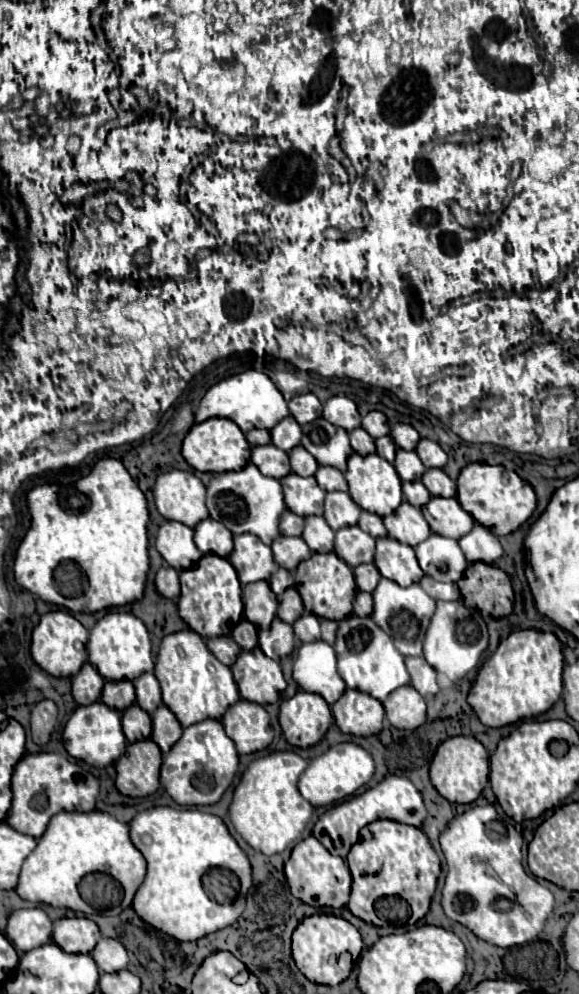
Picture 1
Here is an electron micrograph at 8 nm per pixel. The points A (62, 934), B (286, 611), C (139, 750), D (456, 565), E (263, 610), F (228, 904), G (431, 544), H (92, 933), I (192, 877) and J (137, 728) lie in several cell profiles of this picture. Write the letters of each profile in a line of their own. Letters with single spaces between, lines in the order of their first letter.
A H
B
C
D G
E
F I
J

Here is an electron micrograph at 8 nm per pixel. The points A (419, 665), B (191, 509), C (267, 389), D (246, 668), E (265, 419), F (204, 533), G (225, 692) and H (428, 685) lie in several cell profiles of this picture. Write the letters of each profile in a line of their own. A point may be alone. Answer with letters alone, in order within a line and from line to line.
A H
B
C E
D
F
G

